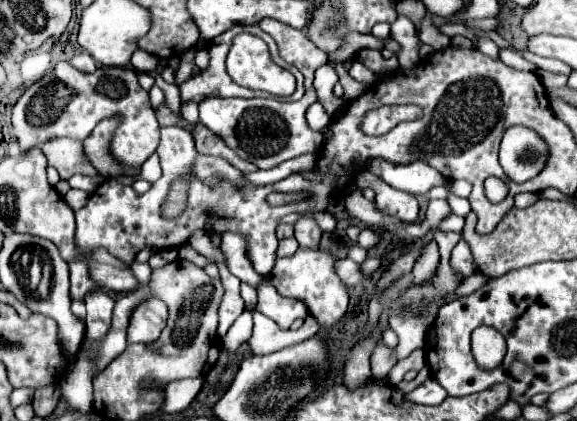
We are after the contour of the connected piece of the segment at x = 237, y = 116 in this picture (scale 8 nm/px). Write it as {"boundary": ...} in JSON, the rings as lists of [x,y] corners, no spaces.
{"boundary":[[[311,88],[297,102],[275,100],[275,98],[205,98],[199,104],[199,120],[213,134],[221,136],[223,142],[243,160],[257,164],[261,170],[269,170],[289,158],[297,158],[307,152],[317,152],[321,134],[311,130],[305,120],[305,110],[317,102],[317,94]]]}

